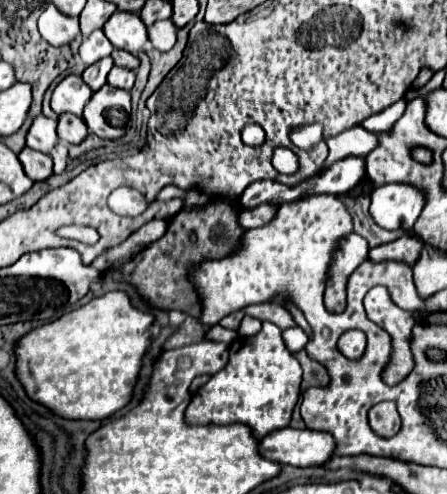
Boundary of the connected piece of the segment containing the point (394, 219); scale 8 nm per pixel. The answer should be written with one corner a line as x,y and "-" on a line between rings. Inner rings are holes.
387,184
371,192
369,214
377,226
385,230
409,232
419,218
425,196
419,188
409,184

